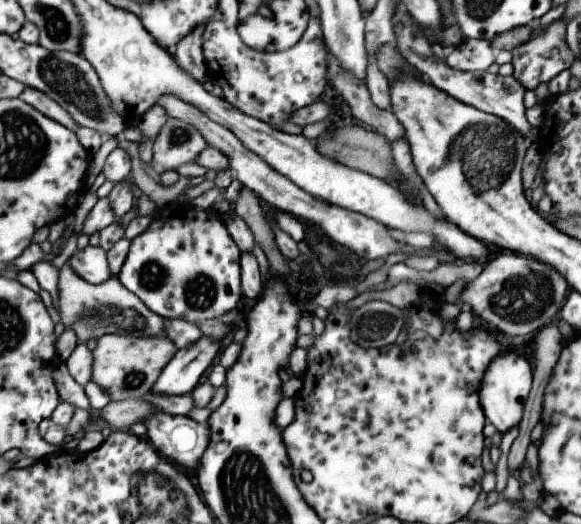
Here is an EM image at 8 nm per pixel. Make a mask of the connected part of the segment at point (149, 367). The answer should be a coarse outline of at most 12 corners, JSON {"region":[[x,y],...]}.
{"region":[[109,333],[91,378],[110,401],[152,390],[177,352],[166,336]]}

